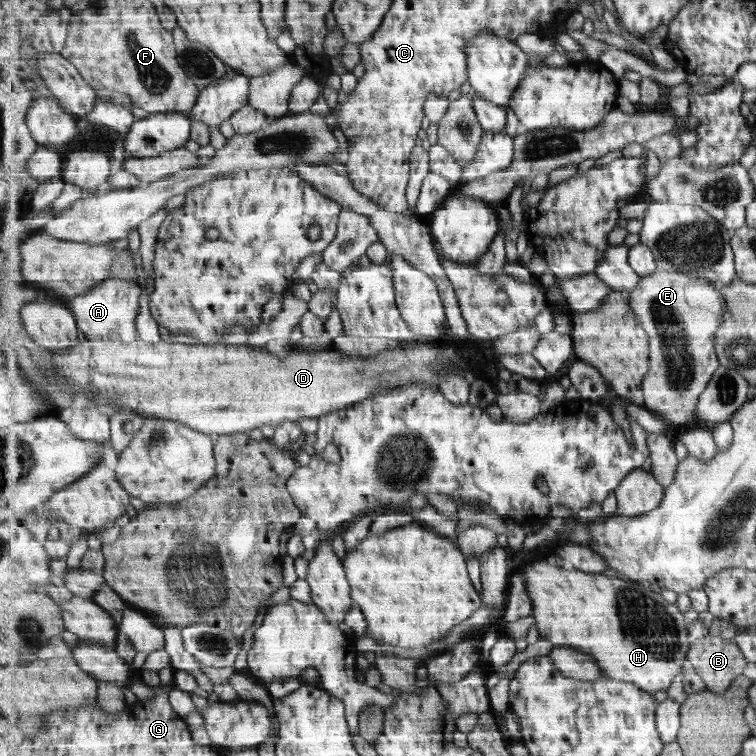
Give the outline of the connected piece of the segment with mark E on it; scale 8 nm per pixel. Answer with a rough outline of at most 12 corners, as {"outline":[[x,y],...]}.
{"outline":[[659,268],[630,303],[650,338],[645,408],[697,421],[727,312],[710,278]]}

